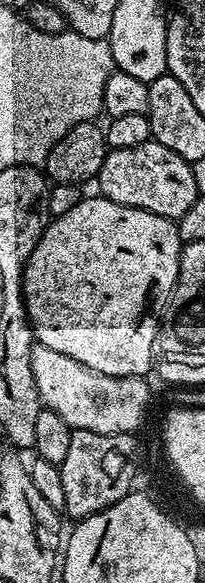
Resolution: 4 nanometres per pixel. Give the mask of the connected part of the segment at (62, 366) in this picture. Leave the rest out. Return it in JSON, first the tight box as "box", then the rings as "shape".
{"box":[32,342,150,435],"shape":[[[35,342],[32,349],[32,373],[36,377],[36,389],[42,399],[43,408],[60,413],[67,425],[76,431],[129,435],[137,432],[137,427],[141,425],[142,418],[150,407],[150,387],[145,378],[137,375],[108,377],[104,373],[96,373],[96,369],[88,369],[88,365],[80,365],[80,361],[72,361],[72,357],[64,357],[64,353],[56,353],[56,349],[48,349],[39,342]]]}

